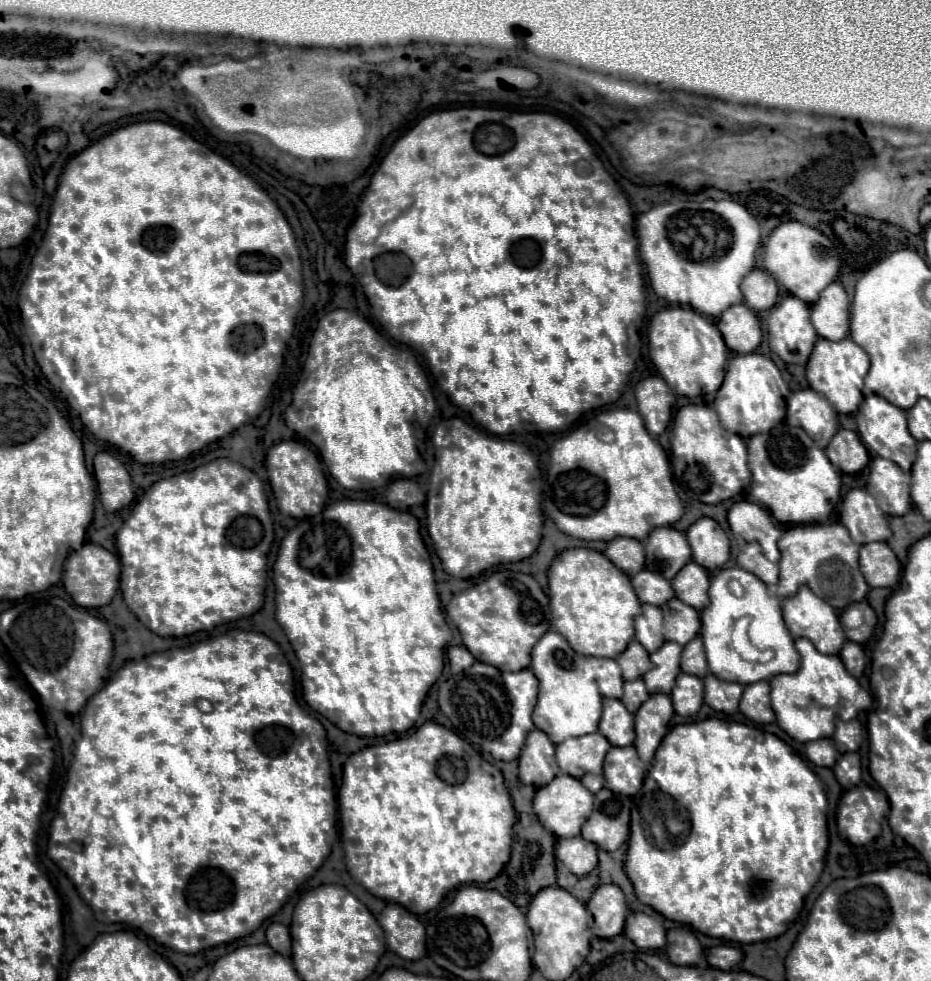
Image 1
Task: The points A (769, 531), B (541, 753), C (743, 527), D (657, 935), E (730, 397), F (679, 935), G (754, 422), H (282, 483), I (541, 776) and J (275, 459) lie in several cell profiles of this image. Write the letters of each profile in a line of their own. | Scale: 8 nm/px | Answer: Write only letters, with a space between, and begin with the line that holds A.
A C
B I
D
E G
F
H J

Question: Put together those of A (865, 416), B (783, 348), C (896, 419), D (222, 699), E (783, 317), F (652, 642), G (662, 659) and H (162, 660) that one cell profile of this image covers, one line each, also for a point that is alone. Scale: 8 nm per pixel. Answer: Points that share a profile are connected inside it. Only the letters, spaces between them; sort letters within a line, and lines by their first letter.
A C
B E
D H
F
G

